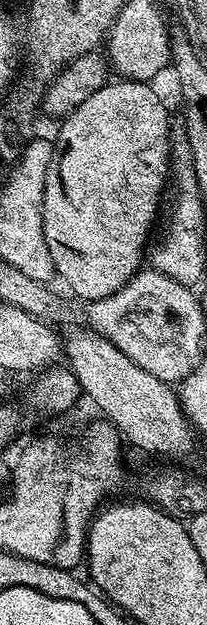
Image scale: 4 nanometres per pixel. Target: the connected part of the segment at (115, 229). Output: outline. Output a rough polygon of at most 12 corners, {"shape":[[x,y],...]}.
{"shape":[[109,82],[53,136],[57,278],[111,297],[171,174],[172,115]]}

